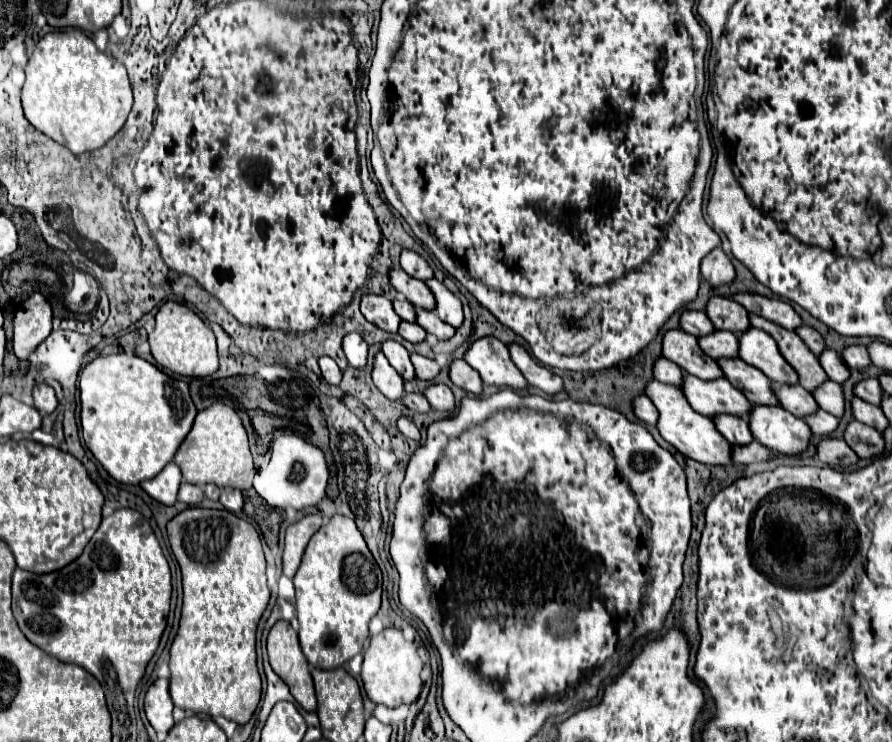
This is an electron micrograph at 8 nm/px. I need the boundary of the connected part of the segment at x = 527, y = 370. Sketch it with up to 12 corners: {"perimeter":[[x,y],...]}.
{"perimeter":[[510,344],[510,356],[530,386],[554,396],[562,378],[540,366],[522,346]]}

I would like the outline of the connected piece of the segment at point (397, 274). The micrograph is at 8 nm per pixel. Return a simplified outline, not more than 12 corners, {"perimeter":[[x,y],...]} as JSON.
{"perimeter":[[390,272],[390,282],[416,308],[434,310],[436,298],[424,282]]}

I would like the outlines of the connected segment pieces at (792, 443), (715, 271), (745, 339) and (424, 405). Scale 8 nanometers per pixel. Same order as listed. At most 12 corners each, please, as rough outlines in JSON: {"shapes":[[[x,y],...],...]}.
{"shapes":[[[754,406],[754,438],[802,454],[810,426],[782,406]],[[714,248],[702,260],[702,278],[710,286],[732,284],[734,264]],[[750,328],[740,358],[774,384],[798,384],[774,338]],[[404,394],[402,404],[412,412],[430,412],[422,394]]]}

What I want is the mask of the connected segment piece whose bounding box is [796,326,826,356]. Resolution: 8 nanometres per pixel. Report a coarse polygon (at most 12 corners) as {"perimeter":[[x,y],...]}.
{"perimeter":[[802,326],[796,334],[806,342],[816,356],[826,348],[814,328]]}

